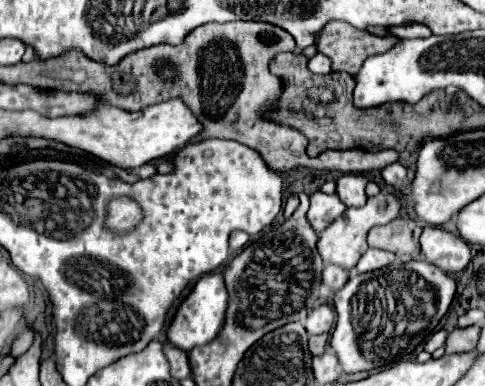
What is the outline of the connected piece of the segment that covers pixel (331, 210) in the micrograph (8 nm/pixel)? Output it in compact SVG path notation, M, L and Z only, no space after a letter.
M314 192L310 196L310 210L308 210L308 222L312 228L320 234L326 230L336 218L340 218L346 212L346 204L336 196L328 196L324 192Z

